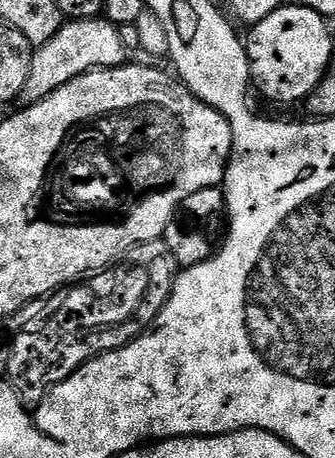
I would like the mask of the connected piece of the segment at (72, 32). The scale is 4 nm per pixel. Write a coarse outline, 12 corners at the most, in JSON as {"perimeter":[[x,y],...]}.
{"perimeter":[[105,17],[63,22],[35,50],[29,105],[128,52]]}

